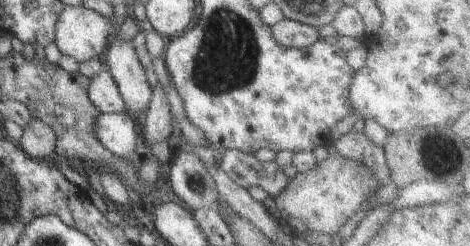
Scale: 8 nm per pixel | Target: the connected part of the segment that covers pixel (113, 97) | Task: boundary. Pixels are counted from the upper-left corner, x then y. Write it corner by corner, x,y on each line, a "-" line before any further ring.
105,69
90,79
86,95
100,113
125,113
124,104
122,104
114,80

